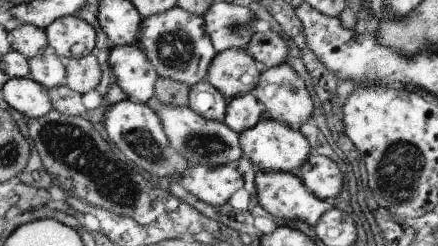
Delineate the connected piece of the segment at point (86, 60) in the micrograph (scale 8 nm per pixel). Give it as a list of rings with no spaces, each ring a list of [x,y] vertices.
[[[89,53],[80,59],[66,59],[65,66],[64,84],[82,95],[98,87],[102,79],[102,70],[95,53]]]

